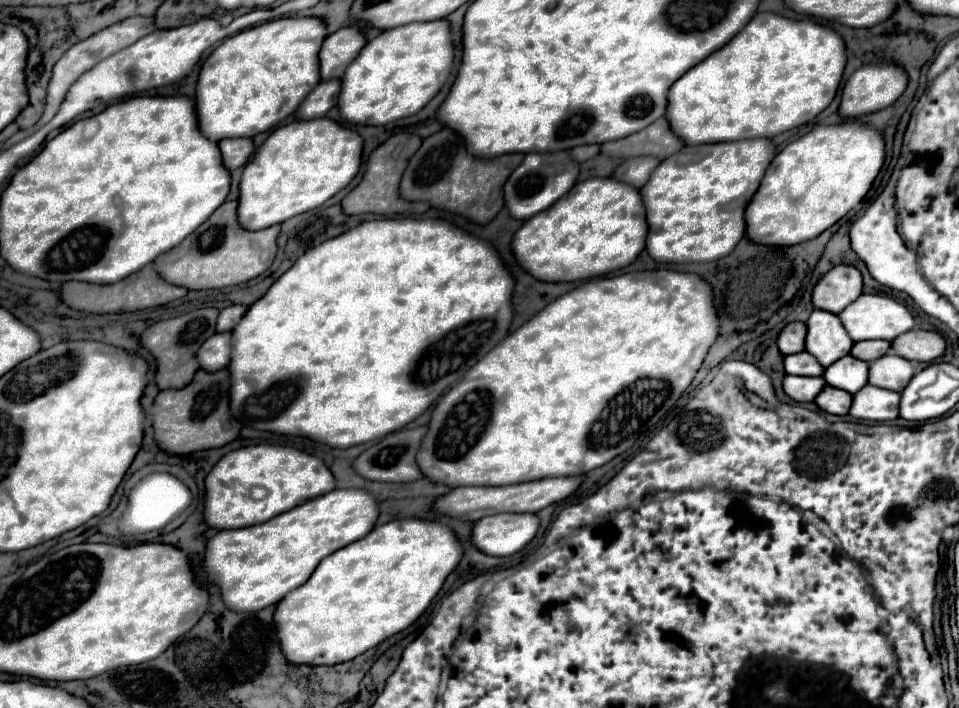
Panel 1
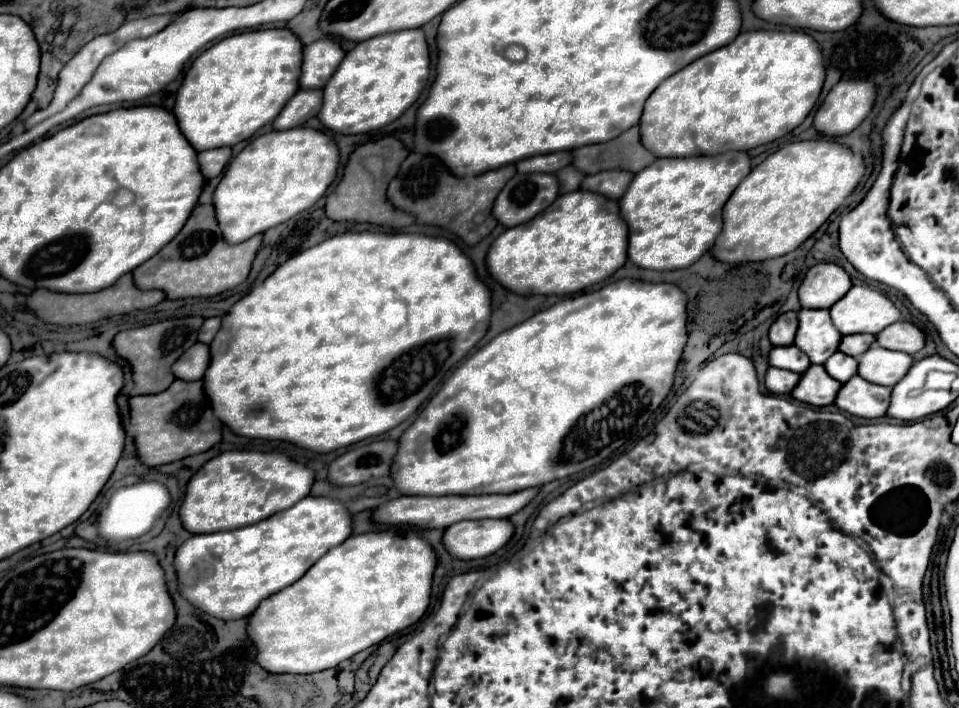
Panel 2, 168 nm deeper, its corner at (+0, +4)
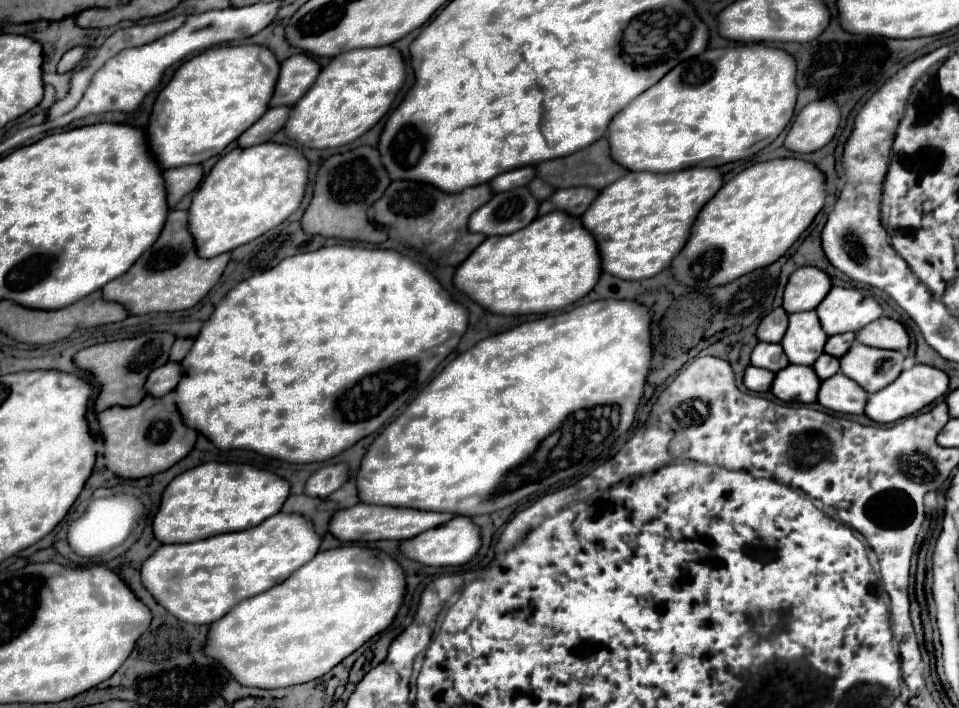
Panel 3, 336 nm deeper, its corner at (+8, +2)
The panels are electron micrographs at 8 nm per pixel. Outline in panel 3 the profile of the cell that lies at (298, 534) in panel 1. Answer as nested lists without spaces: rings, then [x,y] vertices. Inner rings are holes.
[[[276,513],[268,517],[266,521],[262,521],[260,525],[246,529],[246,531],[222,533],[222,535],[214,535],[204,541],[194,541],[194,543],[184,543],[184,545],[160,545],[142,563],[140,579],[142,579],[142,585],[152,593],[152,597],[164,609],[168,609],[168,613],[172,613],[180,621],[188,621],[194,625],[206,625],[206,623],[212,623],[224,617],[238,601],[264,593],[270,587],[282,583],[298,567],[308,563],[318,553],[318,547],[320,547],[320,537],[316,535],[308,519],[300,515]]]

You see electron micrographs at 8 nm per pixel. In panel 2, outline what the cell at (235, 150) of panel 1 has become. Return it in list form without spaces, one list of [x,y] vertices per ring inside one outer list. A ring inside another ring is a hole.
[[[218,147],[216,151],[200,151],[198,153],[200,167],[202,167],[202,171],[204,171],[204,175],[208,179],[218,177],[226,169],[230,157],[232,157],[232,149],[230,147]]]

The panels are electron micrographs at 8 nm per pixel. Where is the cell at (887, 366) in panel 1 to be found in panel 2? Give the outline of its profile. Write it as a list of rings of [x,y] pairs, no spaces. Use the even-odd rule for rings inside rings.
[[[870,347],[864,355],[858,357],[858,375],[870,383],[894,387],[912,367],[913,357],[888,351],[884,347]]]

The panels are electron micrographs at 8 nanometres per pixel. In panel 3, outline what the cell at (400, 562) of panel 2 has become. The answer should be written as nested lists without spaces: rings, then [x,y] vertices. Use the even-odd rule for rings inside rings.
[[[344,545],[322,551],[280,585],[274,585],[256,597],[244,599],[220,621],[214,621],[208,631],[208,645],[204,645],[204,653],[218,661],[244,687],[280,689],[308,683],[328,673],[370,637],[384,631],[394,621],[402,605],[404,589],[406,581],[402,567],[396,561],[380,561],[374,549]]]

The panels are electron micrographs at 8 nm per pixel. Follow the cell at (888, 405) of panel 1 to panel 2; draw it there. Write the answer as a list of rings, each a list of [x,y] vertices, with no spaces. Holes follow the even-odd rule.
[[[854,375],[838,391],[836,405],[838,405],[838,409],[842,409],[850,415],[876,419],[876,417],[886,415],[886,411],[888,411],[886,407],[890,403],[890,393],[892,393],[890,387],[874,385],[874,383],[868,383],[866,379],[862,379],[860,375]]]

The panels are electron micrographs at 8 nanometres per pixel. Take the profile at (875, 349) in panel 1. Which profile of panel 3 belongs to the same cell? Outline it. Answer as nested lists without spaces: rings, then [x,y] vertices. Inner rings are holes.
[[[854,333],[832,335],[832,337],[828,337],[828,341],[824,345],[824,353],[832,355],[832,357],[842,357],[850,349],[852,341],[854,341]]]

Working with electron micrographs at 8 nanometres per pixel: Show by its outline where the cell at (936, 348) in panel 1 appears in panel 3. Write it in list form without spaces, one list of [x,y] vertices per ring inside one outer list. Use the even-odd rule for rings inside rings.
[[[880,317],[878,321],[872,321],[872,325],[860,329],[856,333],[856,341],[868,347],[880,347],[880,349],[884,347],[896,351],[906,351],[910,343],[906,329],[890,317]]]

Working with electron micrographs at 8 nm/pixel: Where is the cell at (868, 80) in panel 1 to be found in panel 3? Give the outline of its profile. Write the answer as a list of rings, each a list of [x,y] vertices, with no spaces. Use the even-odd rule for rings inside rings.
[[[834,101],[808,103],[794,119],[784,147],[794,153],[812,153],[822,149],[840,125],[840,109]]]

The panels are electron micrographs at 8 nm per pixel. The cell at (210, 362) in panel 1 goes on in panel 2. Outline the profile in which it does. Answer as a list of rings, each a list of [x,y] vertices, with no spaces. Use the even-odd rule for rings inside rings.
[[[194,343],[172,365],[172,371],[174,371],[174,375],[178,379],[196,381],[196,379],[202,379],[204,377],[208,365],[210,365],[210,345],[206,345],[206,343]]]

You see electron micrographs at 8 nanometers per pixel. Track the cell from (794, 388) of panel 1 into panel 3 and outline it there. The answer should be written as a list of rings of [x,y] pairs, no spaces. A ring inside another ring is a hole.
[[[748,365],[742,381],[744,381],[746,389],[756,391],[756,393],[764,393],[764,391],[770,389],[770,385],[774,381],[774,373],[766,371],[766,369],[760,369],[760,367],[754,367],[754,365]]]

